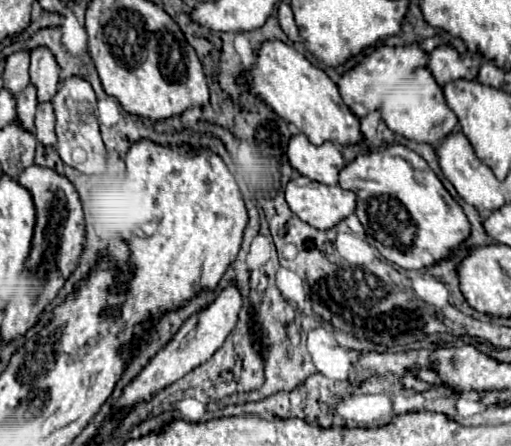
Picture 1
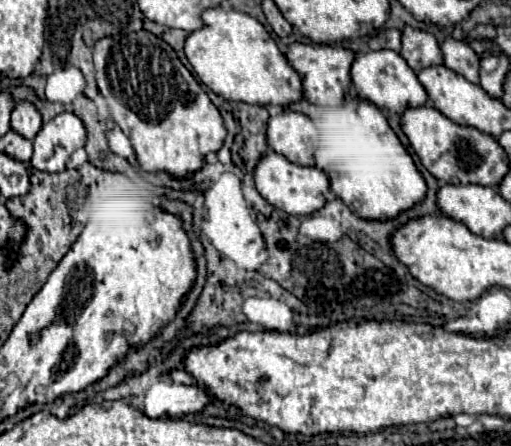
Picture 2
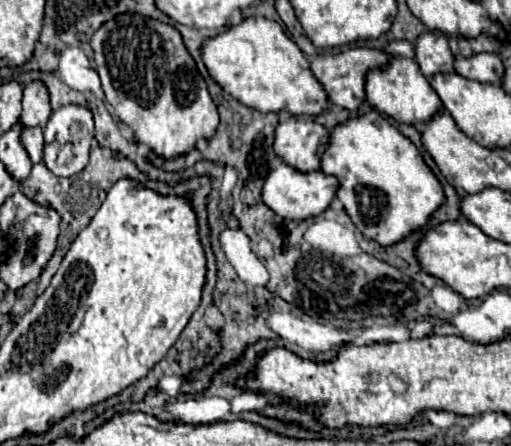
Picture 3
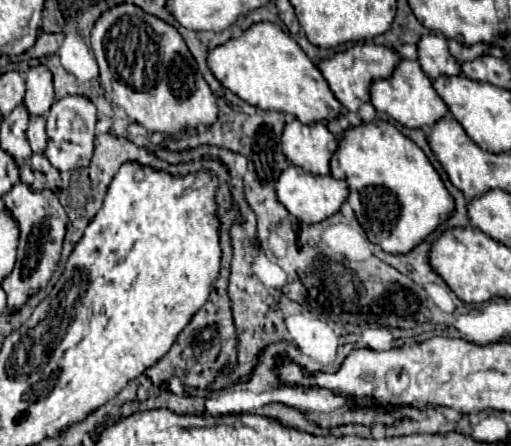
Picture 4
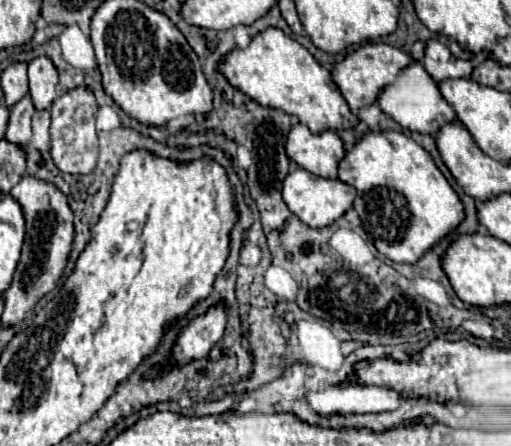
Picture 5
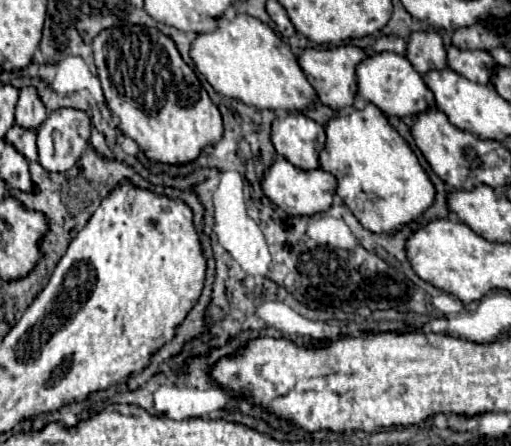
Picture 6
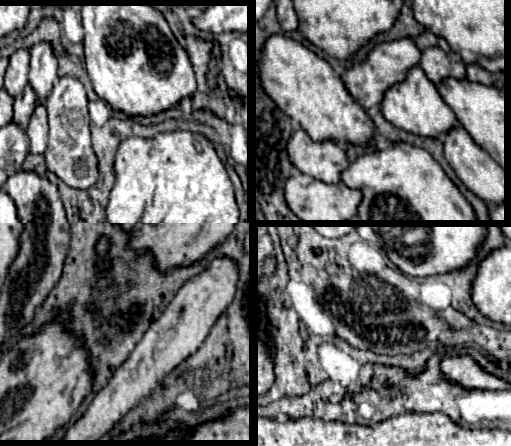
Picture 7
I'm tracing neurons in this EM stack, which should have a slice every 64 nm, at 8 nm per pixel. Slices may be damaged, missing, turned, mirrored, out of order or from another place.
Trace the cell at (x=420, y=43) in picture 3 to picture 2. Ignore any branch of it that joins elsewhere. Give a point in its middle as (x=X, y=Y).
(x=419, y=48)

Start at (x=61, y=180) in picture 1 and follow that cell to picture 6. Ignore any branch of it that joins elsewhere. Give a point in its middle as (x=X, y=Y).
(x=12, y=244)

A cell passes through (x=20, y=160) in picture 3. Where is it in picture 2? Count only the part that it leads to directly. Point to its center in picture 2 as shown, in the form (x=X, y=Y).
(x=11, y=177)

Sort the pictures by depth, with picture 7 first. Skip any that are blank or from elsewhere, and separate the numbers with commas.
7, 1, 5, 4, 3, 6, 2

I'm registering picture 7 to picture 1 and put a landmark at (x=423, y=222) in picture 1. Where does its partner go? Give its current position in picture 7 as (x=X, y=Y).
(x=421, y=213)

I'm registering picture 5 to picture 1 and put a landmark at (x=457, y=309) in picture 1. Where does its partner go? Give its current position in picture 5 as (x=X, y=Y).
(x=453, y=306)

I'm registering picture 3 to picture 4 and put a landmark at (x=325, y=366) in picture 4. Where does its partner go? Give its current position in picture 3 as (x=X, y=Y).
(x=329, y=367)

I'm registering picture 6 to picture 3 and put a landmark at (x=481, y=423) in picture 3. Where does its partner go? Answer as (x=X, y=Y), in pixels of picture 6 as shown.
(x=481, y=422)

